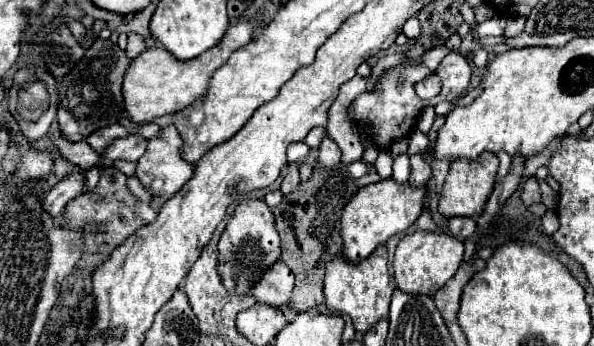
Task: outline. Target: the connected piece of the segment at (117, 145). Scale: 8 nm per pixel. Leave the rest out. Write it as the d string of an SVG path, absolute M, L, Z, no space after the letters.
M129 134L125 138L117 138L105 150L101 166L111 166L113 160L137 162L137 158L141 158L141 154L145 152L145 146L147 146L147 140L137 136L137 134Z

